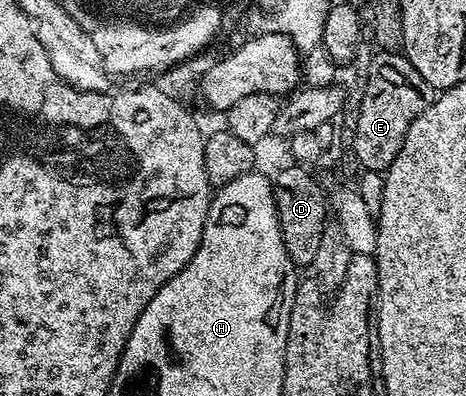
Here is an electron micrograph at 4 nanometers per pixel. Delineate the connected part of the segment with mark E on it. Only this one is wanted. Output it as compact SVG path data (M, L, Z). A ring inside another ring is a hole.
M380 50L368 62L368 79L364 82L364 95L360 98L360 111L356 114L356 131L352 134L350 150L365 171L387 172L394 164L394 156L406 140L410 124L432 103L434 91L410 64L403 53Z

